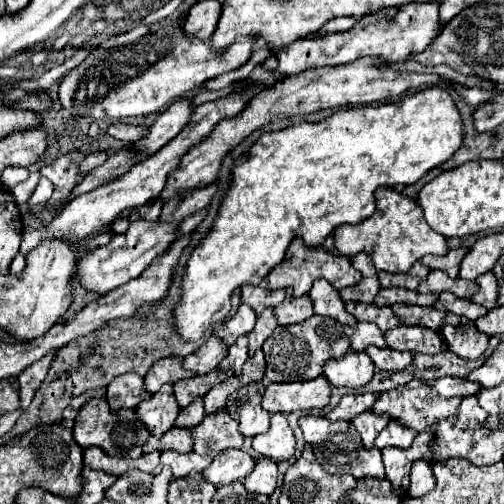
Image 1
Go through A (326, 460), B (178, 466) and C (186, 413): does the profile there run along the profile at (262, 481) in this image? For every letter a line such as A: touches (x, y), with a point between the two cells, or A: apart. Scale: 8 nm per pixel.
A: apart
B: apart
C: apart

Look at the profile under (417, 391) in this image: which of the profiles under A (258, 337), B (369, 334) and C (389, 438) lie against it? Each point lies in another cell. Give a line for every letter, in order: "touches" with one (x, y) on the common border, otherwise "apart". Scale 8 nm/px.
A: apart
B: apart
C: touches (405, 425)

